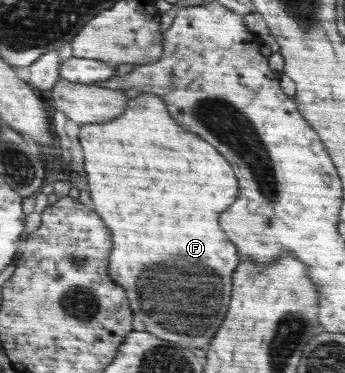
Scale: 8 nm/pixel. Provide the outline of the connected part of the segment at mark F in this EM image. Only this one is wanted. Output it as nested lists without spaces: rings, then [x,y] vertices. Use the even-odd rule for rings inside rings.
[[[142,93],[129,102],[118,120],[80,127],[94,212],[98,212],[102,220],[106,220],[106,228],[114,232],[110,272],[114,272],[114,280],[126,288],[136,320],[140,318],[150,332],[158,332],[160,337],[170,336],[170,340],[182,340],[182,344],[186,344],[186,336],[190,336],[192,348],[206,348],[228,314],[234,270],[242,266],[242,258],[236,256],[234,244],[218,224],[220,212],[238,196],[238,182],[228,160],[198,134],[184,130],[168,114],[162,98]],[[176,292],[188,292],[188,298],[176,298]]]

